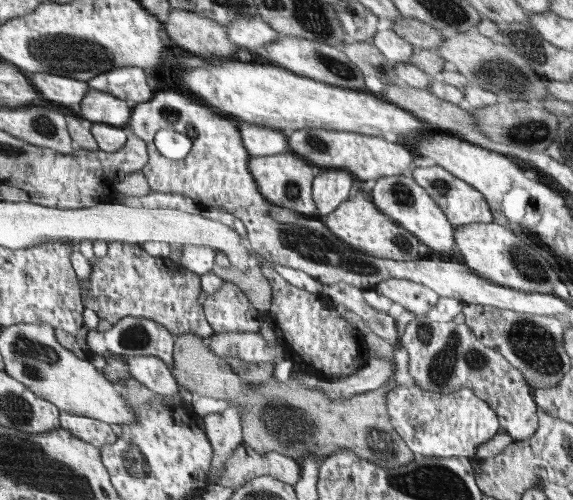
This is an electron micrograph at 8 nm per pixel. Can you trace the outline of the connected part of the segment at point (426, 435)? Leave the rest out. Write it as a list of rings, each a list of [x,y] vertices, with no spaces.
[[[399,386],[388,395],[389,416],[393,427],[403,437],[408,447],[417,456],[453,458],[455,456],[476,457],[476,452],[481,444],[488,443],[501,427],[500,418],[496,410],[486,400],[481,400],[473,392],[472,388],[462,388],[449,394],[439,394],[422,390],[417,386],[414,389],[407,389]]]

